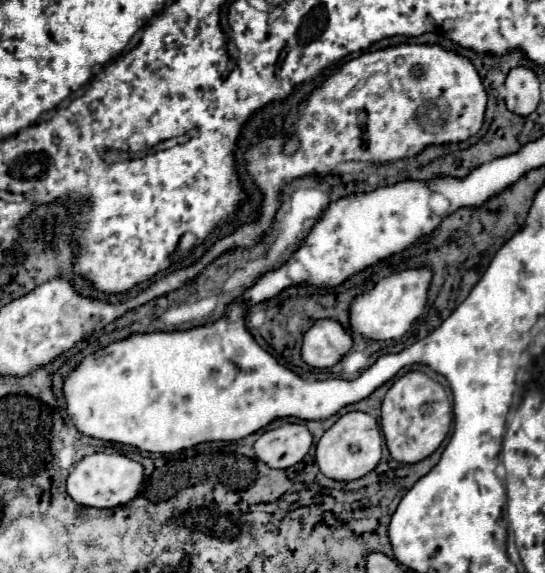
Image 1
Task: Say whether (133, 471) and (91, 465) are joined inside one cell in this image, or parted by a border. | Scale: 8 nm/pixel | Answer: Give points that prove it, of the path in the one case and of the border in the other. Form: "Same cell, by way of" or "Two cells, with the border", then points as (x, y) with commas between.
Same cell, by way of (111, 479)

